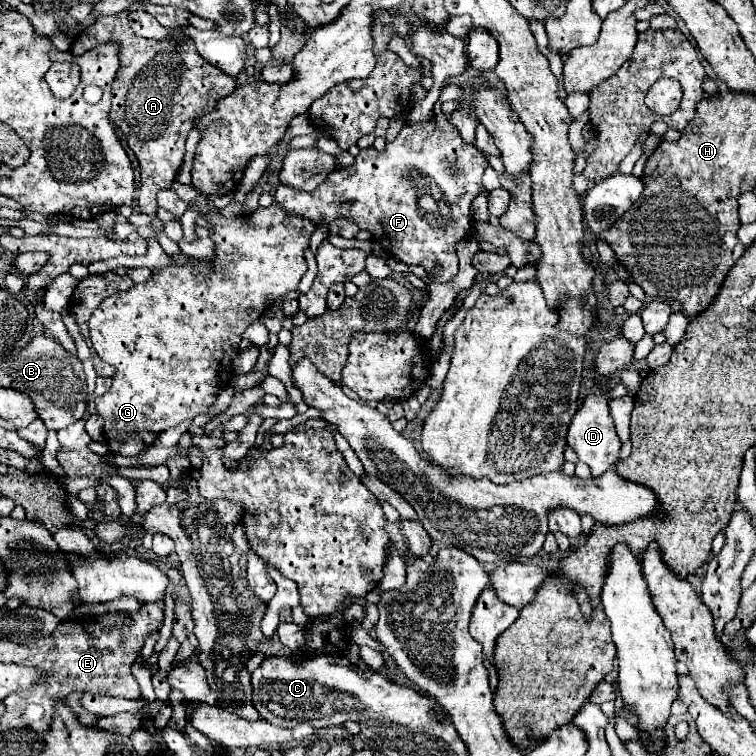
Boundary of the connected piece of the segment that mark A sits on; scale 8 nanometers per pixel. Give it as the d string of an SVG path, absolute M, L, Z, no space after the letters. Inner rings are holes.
M130 8L114 16L100 16L92 26L76 34L70 52L84 54L86 50L108 42L118 46L120 68L112 84L110 122L122 130L140 164L138 208L140 212L154 214L158 208L156 194L164 188L170 188L182 166L184 140L196 118L200 118L200 114L208 114L208 110L216 110L216 102L232 94L238 82L216 70L212 64L204 62L196 54L194 44L188 40L158 42L136 36L128 26L128 12Z

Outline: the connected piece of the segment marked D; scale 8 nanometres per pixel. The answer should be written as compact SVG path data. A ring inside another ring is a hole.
M588 396L582 404L582 408L576 412L576 416L572 418L572 424L568 428L568 446L572 446L578 454L578 458L590 466L592 476L600 476L604 474L608 468L612 468L618 462L618 454L620 454L620 438L614 430L614 422L612 416L608 412L608 400L606 396Z

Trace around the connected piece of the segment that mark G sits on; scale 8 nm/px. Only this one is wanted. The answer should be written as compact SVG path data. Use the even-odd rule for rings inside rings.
M274 202L268 208L260 206L254 214L242 214L238 218L224 218L218 208L212 208L204 212L204 218L212 224L210 238L214 242L214 258L208 262L212 274L200 274L190 268L186 254L170 256L168 266L152 270L152 280L174 280L164 280L166 284L162 286L150 286L150 282L134 284L126 292L116 292L96 308L88 322L90 340L98 356L116 370L108 392L96 396L98 414L104 418L106 444L116 454L138 456L158 438L160 432L182 420L192 420L198 414L206 414L210 420L218 418L220 414L212 414L210 408L216 402L218 390L228 386L234 376L232 358L240 352L242 332L248 324L258 320L278 296L296 290L306 272L302 254L308 248L316 226L306 218L284 212L280 204Z

